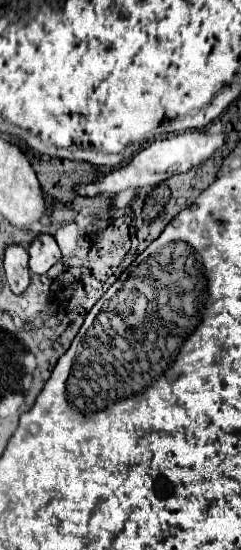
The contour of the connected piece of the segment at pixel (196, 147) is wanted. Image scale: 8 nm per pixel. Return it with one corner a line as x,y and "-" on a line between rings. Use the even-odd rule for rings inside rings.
183,132
177,136
169,136
165,140
157,140
153,144
149,144
147,148
143,148
127,166
121,166
113,172
109,172
107,176
103,176
101,180
93,182
93,184
81,184
79,188
75,188
81,196
95,196
95,194
107,194
107,196
115,196
121,190
127,188
141,188
141,186
155,186
165,182
167,178
175,176
175,174
183,174
199,164
203,164
205,160
209,160
221,146
225,144
225,134
207,134
207,132

